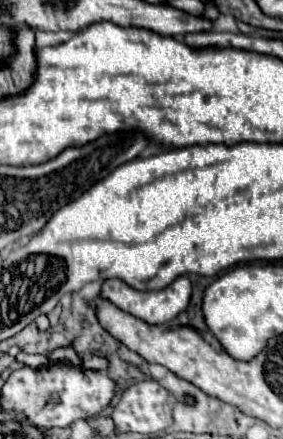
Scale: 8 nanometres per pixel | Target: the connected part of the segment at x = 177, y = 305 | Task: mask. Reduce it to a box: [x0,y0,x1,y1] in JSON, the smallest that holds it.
[101,277,191,325]

